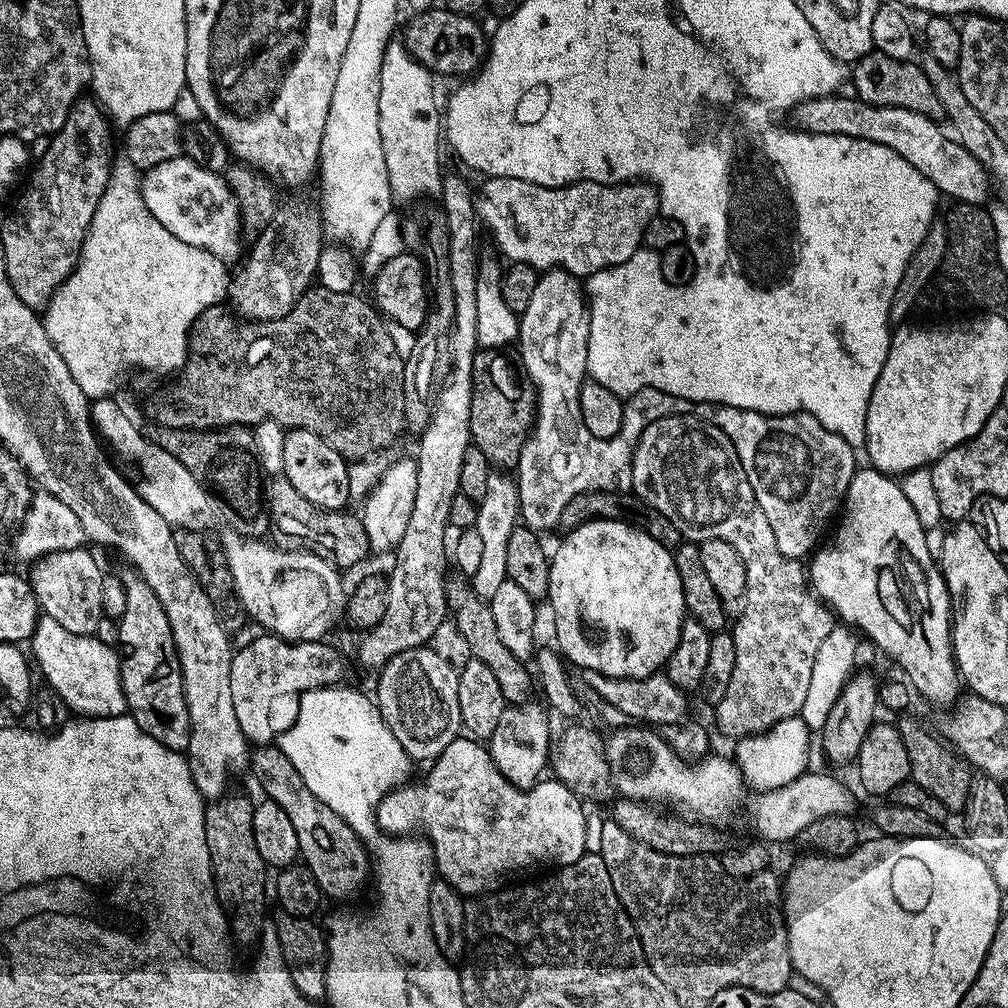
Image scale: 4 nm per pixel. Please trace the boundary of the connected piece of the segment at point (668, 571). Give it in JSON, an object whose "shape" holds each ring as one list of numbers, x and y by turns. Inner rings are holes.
{"shape":[[591,520,565,536,568,537,550,556,547,595,552,600,552,616,556,619,555,643,563,659,569,665,577,664,577,669,589,668,613,676,617,682,657,675,667,665,670,654,674,654,686,618,682,578,678,578,675,555,650,538,648,532,624,520]]}

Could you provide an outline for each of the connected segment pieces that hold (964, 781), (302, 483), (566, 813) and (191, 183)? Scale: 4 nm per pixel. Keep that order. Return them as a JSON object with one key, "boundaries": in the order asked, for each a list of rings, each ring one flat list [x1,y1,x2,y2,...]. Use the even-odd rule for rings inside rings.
{"boundaries":[[[912,714,905,715,901,720,904,721,899,721,898,727,902,734,902,742,906,745,906,754,912,763,910,779,918,782,922,790,934,794,934,798,938,798,938,802,942,802,942,806,946,806,949,813,963,813,968,807,973,769,951,744,941,739,936,732,934,734,930,729,923,728]],[[293,428,285,431,282,442,282,475,306,498,306,502,314,502,314,506,327,508,329,512,338,512,345,507,344,503,350,500,350,478,348,477,349,461,338,454,330,445,325,444,318,434,310,434,310,430]],[[467,735,457,736,442,754,431,761,424,784,415,788,412,782,392,789,382,798,376,811,376,825,390,836,411,836,416,824,424,828,423,835,432,846,439,879,446,881,465,898,475,898,511,885,519,876,528,876,539,868,559,870,578,862,586,854,588,820,584,817,585,805,561,780,541,779,533,788,515,788,494,766,492,755,481,741]],[[181,154,147,169,141,177,140,193,154,218,179,241,198,246,225,262,235,258,242,235,240,212,221,173,206,170]]]}

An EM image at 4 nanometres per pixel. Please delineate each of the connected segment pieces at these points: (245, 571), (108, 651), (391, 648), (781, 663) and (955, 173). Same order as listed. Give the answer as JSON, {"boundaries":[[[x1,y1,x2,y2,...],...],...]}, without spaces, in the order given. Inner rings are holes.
{"boundaries":[[[228,532,225,534,224,540,222,539,222,551,224,553,224,562,228,566,228,572,232,575,232,590,235,599,238,601,241,609,243,609,249,617,252,615,253,618,261,624,261,629,263,629,265,633,271,633,273,636,280,636,286,641,323,641,325,637,327,637,327,632,335,626,336,619,338,619,339,616,341,619,342,613,346,608,346,588,344,592,344,584,340,581,341,573,338,571,335,564,329,564,327,560,318,558,309,552,289,552,287,548,278,548,268,542,263,544,260,540,251,540,248,536,239,536,236,532]],[[41,615,30,641,30,656,38,672,40,667,49,686,60,695,61,702,66,707,73,708,77,717,122,716,128,712,128,703,122,690,120,654,115,647,108,645,115,645,117,640,118,624,115,619,101,619,98,635,83,636,70,634,70,630,58,626,54,618]],[[452,172,443,177,440,182,442,207,446,214,446,226,450,234,450,286,454,290,454,320,452,333,448,336,446,356,452,359,452,365,447,368,442,376,442,383,437,387,432,401,432,413,426,430,419,433,420,445,416,448,414,459,418,470,418,491,414,494,414,510,410,510,410,522,406,525,406,534,402,534,402,542,394,549,396,561,392,564,392,573,387,573,386,583,388,597,386,598,386,610,376,625,363,633,364,641,360,644,360,664,366,671,372,674,379,673,390,658,402,654,402,650,418,648,429,643,428,640,444,624,444,615,449,615,448,591,444,574,450,568,450,548,444,545,444,539,450,533,450,506,454,498,460,492,460,479,462,478,462,458,466,450,472,444,472,431,470,430,470,406,472,405,472,351,477,351,476,343,476,319,478,299,478,247,476,248,476,228,478,229,478,217,476,214,476,202,474,188,471,188,458,173]],[[695,414,663,416,654,422,650,422,650,426,646,426,646,430,640,435,640,440,636,443,636,449,632,455,631,491,639,496,641,500,646,501,654,510,666,514,666,518,670,518,670,522,674,522,674,526,678,526,680,535,685,541,721,540,722,542,730,542,730,546,734,546,734,550,738,550,738,554,746,566,746,602,742,614,735,617,733,624,736,625,731,625,730,628,736,653,734,674,730,677,730,687,727,688,726,694,714,708,716,724,720,727,721,734,732,736,731,738,757,736,759,732,765,732,767,728,782,722,786,718,800,715,802,701,806,699,806,690,810,687,810,673,814,671,814,657,817,656,819,648,822,647,826,634,830,634,830,630,834,627,834,613,827,604,817,599,810,591,809,585,806,583,805,565,800,560,786,558,782,554,782,550,778,550,778,542,774,542,774,530,770,530,770,522,766,522,766,514,762,514,762,506,758,506,758,502,754,498,754,490,750,486,748,475,742,470,736,447,732,445,730,437,724,433,723,427,719,423,717,425,711,424,710,421,703,420,702,417,695,416]],[[833,94,810,98,799,104,794,110,795,123,799,131,814,134,830,134,831,136,849,136,859,140,878,142,882,146,895,150,906,159,918,174,925,176,937,193,953,196,953,201,961,204,983,205,984,199,990,194,988,171,960,145,947,131,936,125,931,116,923,116,914,110,906,110,898,106,878,106,868,104,864,100,849,94],[800,123,800,124,799,124],[948,136,949,137,948,137]]]}

